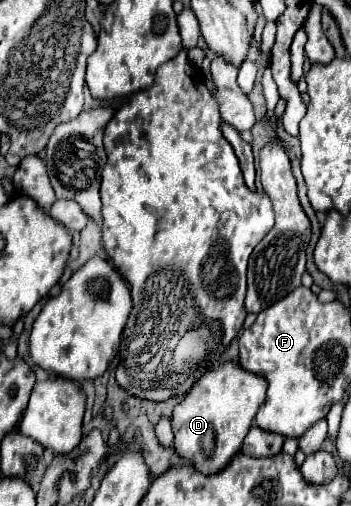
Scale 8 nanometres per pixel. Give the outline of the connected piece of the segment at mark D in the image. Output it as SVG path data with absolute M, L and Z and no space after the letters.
M225 361L217 367L209 367L191 387L181 403L173 411L173 447L177 453L201 473L217 473L225 463L241 449L245 435L251 429L257 407L265 399L265 379L243 371L237 361Z

